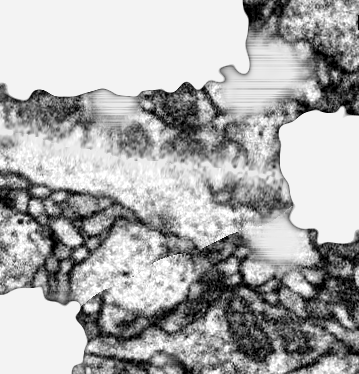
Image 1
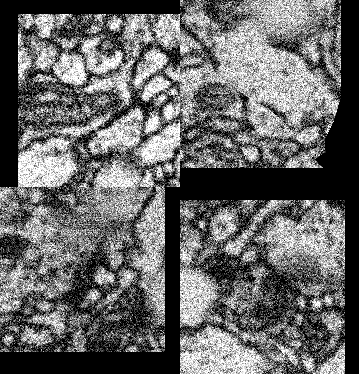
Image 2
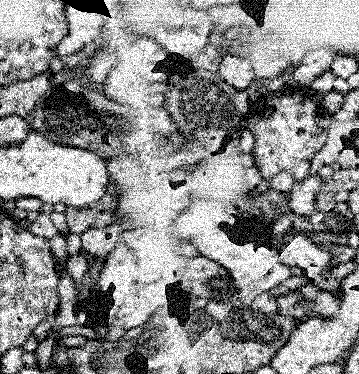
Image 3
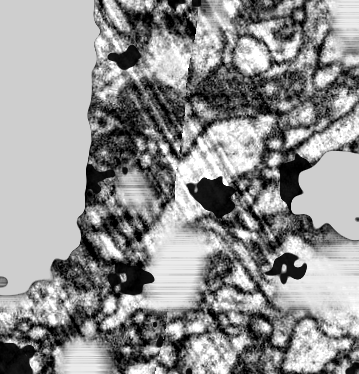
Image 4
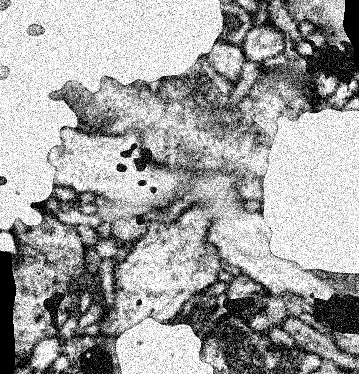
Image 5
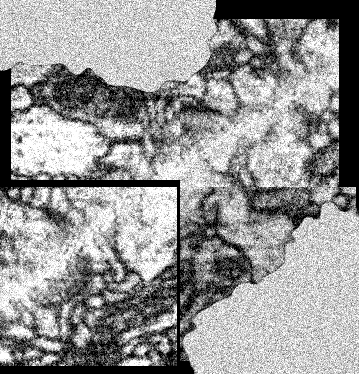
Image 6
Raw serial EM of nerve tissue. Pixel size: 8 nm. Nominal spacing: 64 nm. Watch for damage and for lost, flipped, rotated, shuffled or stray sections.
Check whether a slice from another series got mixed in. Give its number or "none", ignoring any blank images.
none

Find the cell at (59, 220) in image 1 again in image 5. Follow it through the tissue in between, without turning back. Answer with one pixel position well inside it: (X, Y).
(107, 247)

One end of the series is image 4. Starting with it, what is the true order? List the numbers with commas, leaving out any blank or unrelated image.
4, 2, 6, 3, 5, 1

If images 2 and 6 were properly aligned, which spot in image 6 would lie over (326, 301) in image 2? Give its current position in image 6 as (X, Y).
(179, 118)

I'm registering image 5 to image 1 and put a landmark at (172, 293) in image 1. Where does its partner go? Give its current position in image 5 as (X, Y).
(165, 316)

